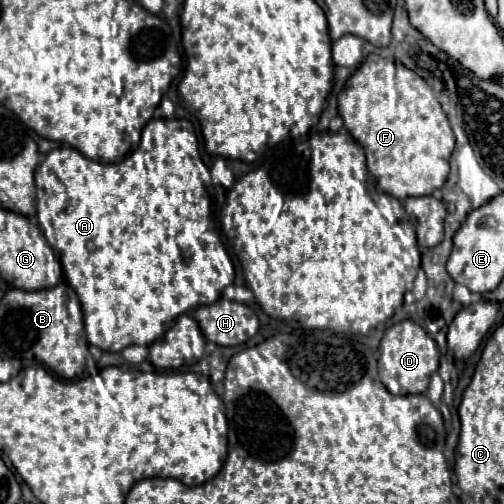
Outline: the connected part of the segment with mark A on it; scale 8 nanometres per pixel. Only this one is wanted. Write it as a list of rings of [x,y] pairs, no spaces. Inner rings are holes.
[[[152,119],[141,132],[139,148],[131,152],[123,162],[117,162],[117,164],[99,164],[69,146],[57,148],[45,156],[43,164],[39,164],[39,168],[35,170],[37,220],[39,220],[39,228],[45,234],[49,246],[53,248],[55,256],[59,256],[59,260],[61,260],[65,280],[75,288],[75,292],[79,296],[85,334],[89,344],[95,344],[105,352],[121,352],[123,348],[127,348],[131,344],[149,346],[155,340],[159,340],[159,336],[163,336],[163,332],[167,332],[167,328],[171,328],[171,324],[181,314],[185,314],[191,308],[203,306],[203,304],[213,304],[215,300],[219,300],[221,292],[227,286],[231,286],[234,282],[234,268],[240,261],[231,258],[228,250],[223,248],[219,230],[211,218],[210,185],[210,170],[199,153],[193,124],[185,119]]]

